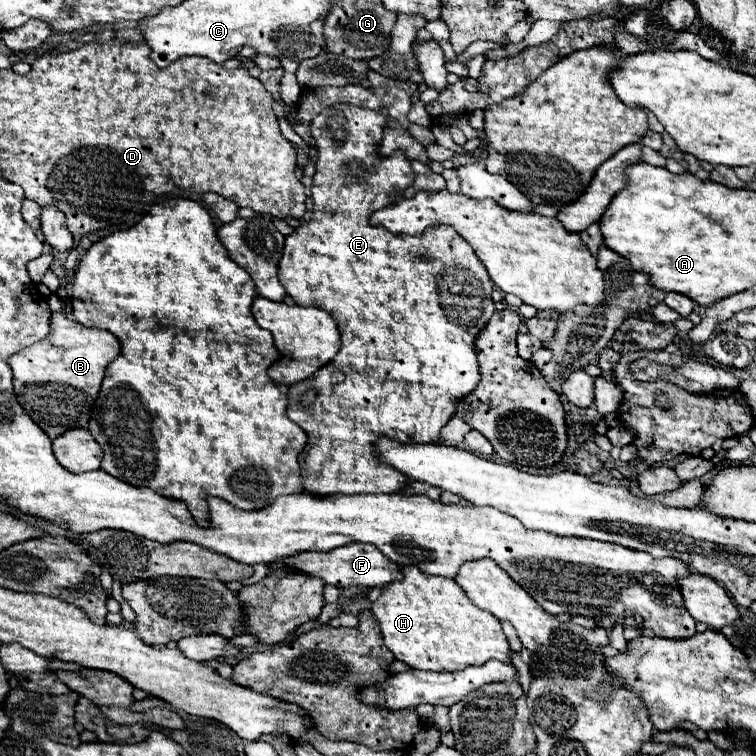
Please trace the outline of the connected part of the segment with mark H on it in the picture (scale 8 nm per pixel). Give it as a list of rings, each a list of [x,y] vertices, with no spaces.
[[[402,566],[400,572],[404,578],[386,584],[380,598],[372,604],[384,644],[396,660],[418,670],[436,672],[464,670],[472,664],[480,666],[492,658],[510,662],[510,646],[500,628],[500,620],[474,606],[454,580],[428,576],[416,566]]]

